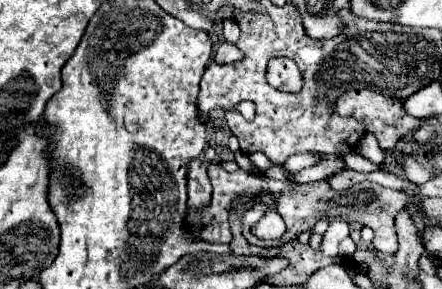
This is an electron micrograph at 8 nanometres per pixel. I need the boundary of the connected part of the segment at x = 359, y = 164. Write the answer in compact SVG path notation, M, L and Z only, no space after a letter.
M355 149L349 151L347 155L343 155L343 159L345 159L347 167L349 169L355 169L355 171L375 171L375 169L383 169L383 163L375 165L369 159L365 159L363 155L359 155L359 151L355 151Z

